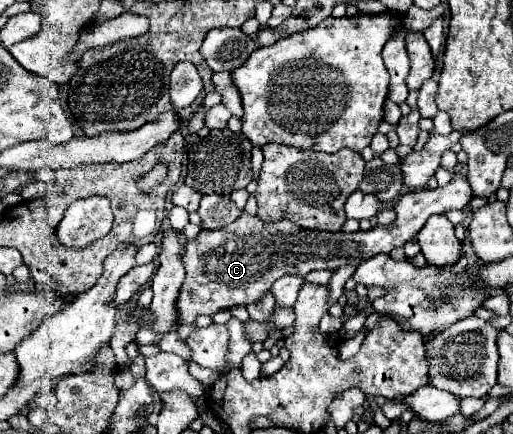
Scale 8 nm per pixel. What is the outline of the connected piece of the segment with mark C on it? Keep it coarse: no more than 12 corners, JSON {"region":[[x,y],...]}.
{"region":[[470,182],[404,194],[392,226],[316,232],[242,216],[184,246],[180,324],[288,274],[358,266],[462,210]]}

